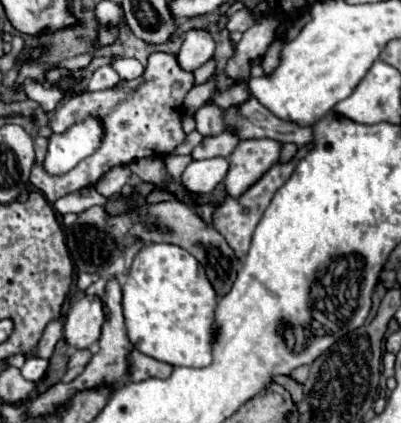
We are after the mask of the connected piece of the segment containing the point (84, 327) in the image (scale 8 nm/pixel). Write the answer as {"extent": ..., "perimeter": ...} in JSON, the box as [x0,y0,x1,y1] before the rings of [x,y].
{"extent":[64,295,102,349],"perimeter":[[[84,295],[80,301],[76,301],[64,323],[64,339],[70,347],[76,349],[90,349],[100,339],[102,329],[102,301],[96,295]]]}

